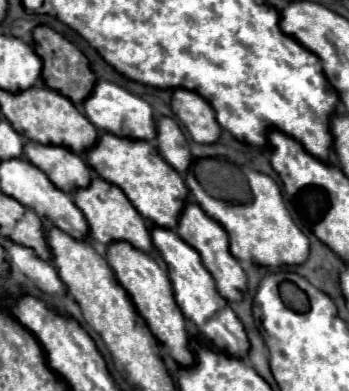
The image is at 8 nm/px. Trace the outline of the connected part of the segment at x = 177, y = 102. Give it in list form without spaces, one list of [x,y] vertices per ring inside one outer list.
[[[178,88],[172,94],[172,110],[176,118],[186,126],[194,142],[214,144],[220,138],[220,124],[216,122],[214,110],[196,92]]]

